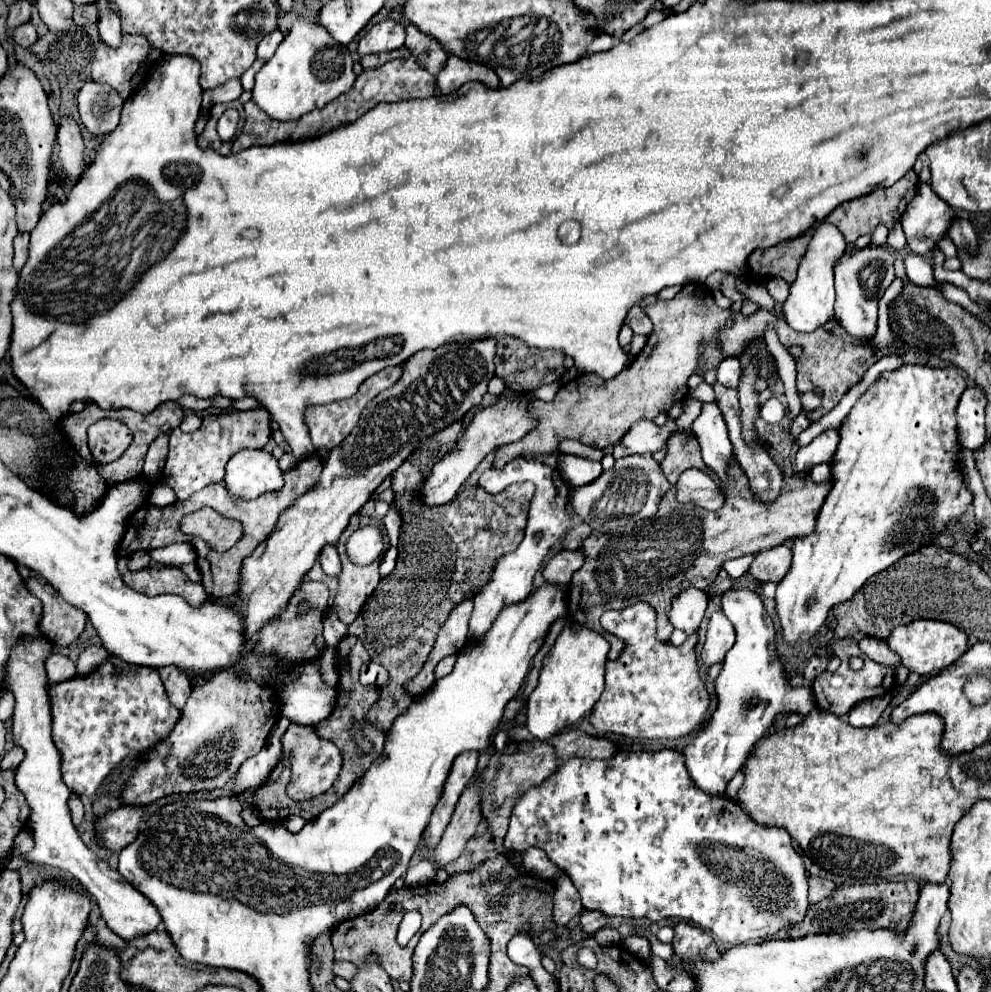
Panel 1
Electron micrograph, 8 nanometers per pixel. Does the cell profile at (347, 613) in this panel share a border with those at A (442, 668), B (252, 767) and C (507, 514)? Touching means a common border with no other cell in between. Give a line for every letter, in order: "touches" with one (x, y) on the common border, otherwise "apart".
A: apart
B: apart
C: touches (364, 602)

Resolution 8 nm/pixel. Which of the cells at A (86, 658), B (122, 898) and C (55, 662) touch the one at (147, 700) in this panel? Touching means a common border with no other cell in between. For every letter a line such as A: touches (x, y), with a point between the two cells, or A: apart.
A: touches (88, 674)
B: touches (55, 743)
C: touches (63, 681)

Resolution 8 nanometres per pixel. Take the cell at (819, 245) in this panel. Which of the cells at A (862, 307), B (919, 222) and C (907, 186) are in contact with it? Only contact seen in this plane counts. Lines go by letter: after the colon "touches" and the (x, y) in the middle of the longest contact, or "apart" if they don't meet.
A: touches (834, 285)
B: apart
C: touches (837, 228)

